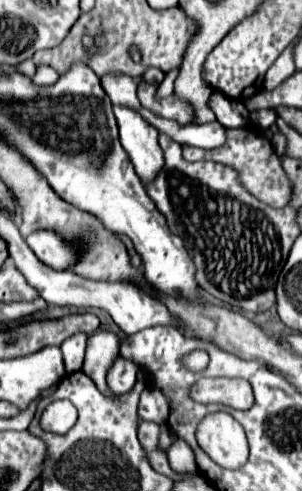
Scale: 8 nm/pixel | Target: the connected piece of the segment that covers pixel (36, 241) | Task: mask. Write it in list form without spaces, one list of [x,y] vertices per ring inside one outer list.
[[[46,230],[30,234],[26,244],[36,254],[36,258],[40,258],[40,262],[54,270],[64,270],[68,266],[68,258],[76,258],[76,248],[72,244],[66,244],[64,240],[56,238],[56,234]]]

